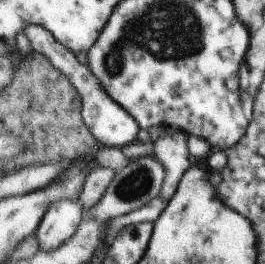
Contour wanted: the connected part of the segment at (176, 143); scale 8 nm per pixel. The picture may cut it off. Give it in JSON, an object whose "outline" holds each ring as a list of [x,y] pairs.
{"outline":[[[181,131],[174,135],[159,137],[153,141],[153,144],[155,144],[153,155],[165,166],[167,172],[161,192],[167,202],[173,199],[183,176],[192,166],[189,162],[189,146],[187,146],[189,138],[188,134]]]}

